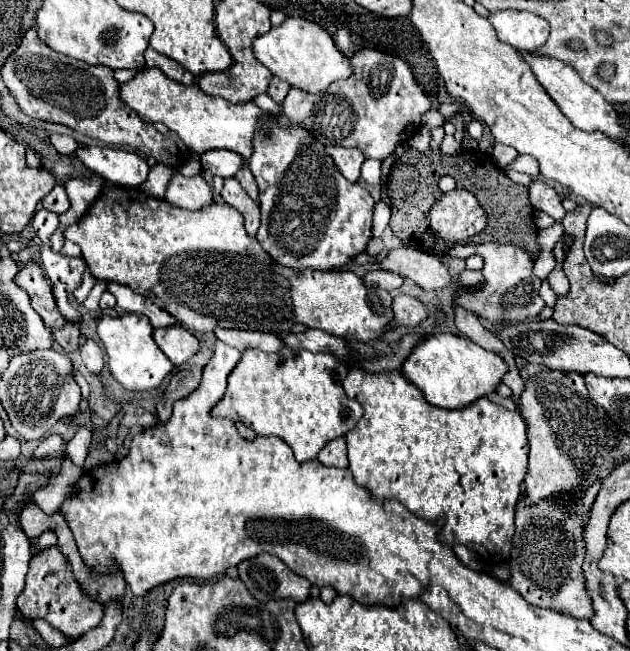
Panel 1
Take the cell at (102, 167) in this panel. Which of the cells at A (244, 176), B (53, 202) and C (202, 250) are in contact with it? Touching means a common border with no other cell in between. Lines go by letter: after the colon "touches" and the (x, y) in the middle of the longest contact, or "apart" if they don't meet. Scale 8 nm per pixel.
A: apart
B: apart
C: touches (128, 186)

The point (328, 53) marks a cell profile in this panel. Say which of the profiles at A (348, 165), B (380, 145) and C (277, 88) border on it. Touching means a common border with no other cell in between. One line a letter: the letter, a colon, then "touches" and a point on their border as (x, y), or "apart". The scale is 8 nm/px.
A: apart
B: touches (330, 85)
C: touches (284, 80)

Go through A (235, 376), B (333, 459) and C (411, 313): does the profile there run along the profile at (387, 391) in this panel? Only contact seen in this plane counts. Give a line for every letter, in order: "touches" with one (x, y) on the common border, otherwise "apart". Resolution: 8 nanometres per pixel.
A: touches (351, 397)
B: touches (345, 451)
C: apart

